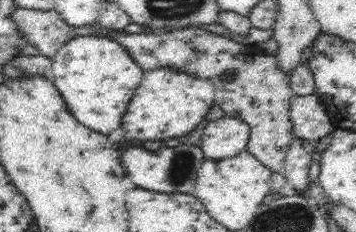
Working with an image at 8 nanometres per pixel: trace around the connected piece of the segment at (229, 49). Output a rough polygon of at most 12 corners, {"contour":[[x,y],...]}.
{"contour":[[199,27],[104,35],[144,70],[206,76],[246,150],[282,172],[292,76],[262,44]]}

